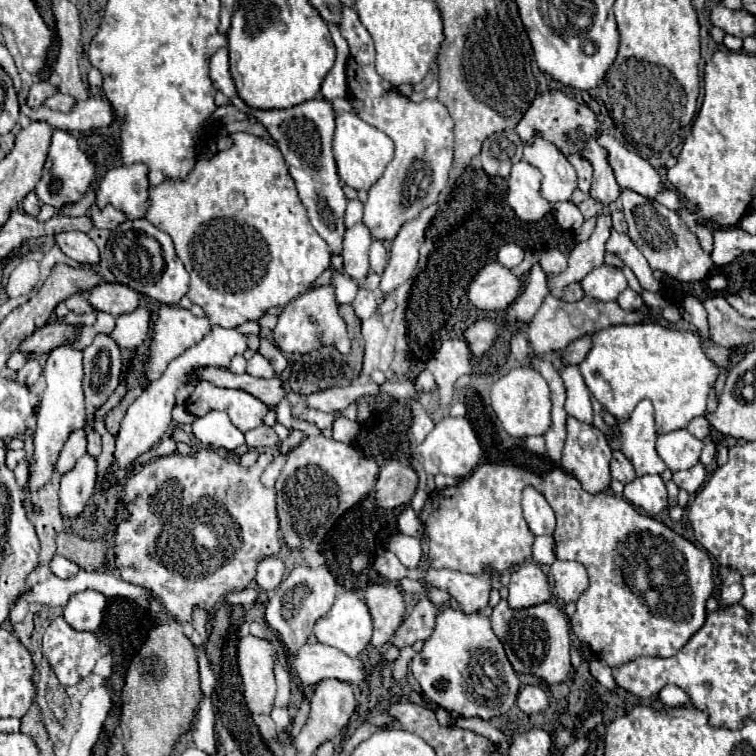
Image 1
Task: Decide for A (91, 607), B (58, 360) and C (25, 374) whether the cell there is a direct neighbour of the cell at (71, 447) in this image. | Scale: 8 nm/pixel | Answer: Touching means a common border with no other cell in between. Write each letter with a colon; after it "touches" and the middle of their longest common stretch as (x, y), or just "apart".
A: apart
B: touches (64, 445)
C: apart

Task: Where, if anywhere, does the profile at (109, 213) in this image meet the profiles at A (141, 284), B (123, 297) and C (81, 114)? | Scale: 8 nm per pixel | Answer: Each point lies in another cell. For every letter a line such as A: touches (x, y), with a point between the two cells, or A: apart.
A: touches (118, 225)
B: apart
C: apart

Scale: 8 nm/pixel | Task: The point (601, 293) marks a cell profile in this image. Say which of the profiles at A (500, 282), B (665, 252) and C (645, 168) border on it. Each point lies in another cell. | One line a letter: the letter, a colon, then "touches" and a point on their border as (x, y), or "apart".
A: apart
B: apart
C: apart

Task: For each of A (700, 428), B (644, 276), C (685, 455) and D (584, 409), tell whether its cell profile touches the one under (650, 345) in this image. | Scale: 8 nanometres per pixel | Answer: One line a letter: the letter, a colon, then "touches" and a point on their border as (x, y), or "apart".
A: touches (693, 418)
B: apart
C: touches (672, 430)
D: touches (584, 380)

